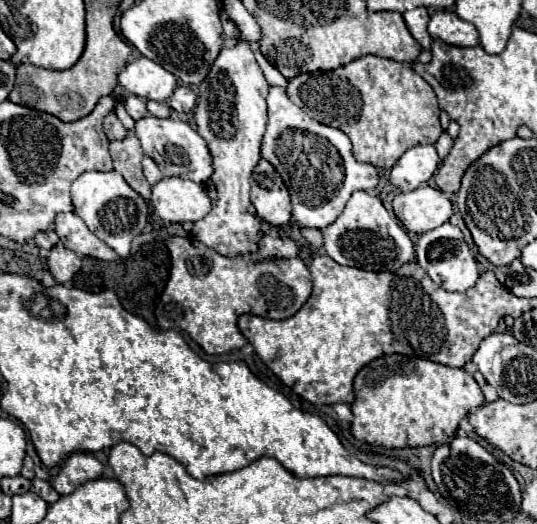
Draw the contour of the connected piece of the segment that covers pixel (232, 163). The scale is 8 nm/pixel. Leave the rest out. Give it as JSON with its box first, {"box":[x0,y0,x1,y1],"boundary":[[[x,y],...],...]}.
{"box":[191,33,269,257],"boundary":[[[237,33],[237,43],[233,47],[221,49],[209,75],[205,77],[205,81],[199,87],[199,99],[197,99],[197,107],[195,107],[195,123],[197,123],[197,133],[209,145],[215,173],[205,183],[209,199],[211,199],[211,213],[205,219],[197,221],[193,225],[191,233],[201,243],[205,243],[207,247],[215,249],[221,255],[233,257],[233,255],[241,255],[241,253],[251,253],[257,249],[257,239],[261,237],[261,219],[251,215],[247,211],[247,207],[249,207],[249,179],[251,179],[255,165],[261,159],[259,145],[261,145],[261,137],[265,133],[265,123],[267,123],[267,105],[265,105],[267,91],[269,91],[269,83],[265,81],[261,67],[257,65],[253,51],[241,33]]]}

